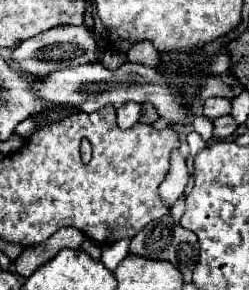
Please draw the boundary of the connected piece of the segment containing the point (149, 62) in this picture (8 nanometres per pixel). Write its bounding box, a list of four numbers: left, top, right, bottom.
[127,40,159,66]

